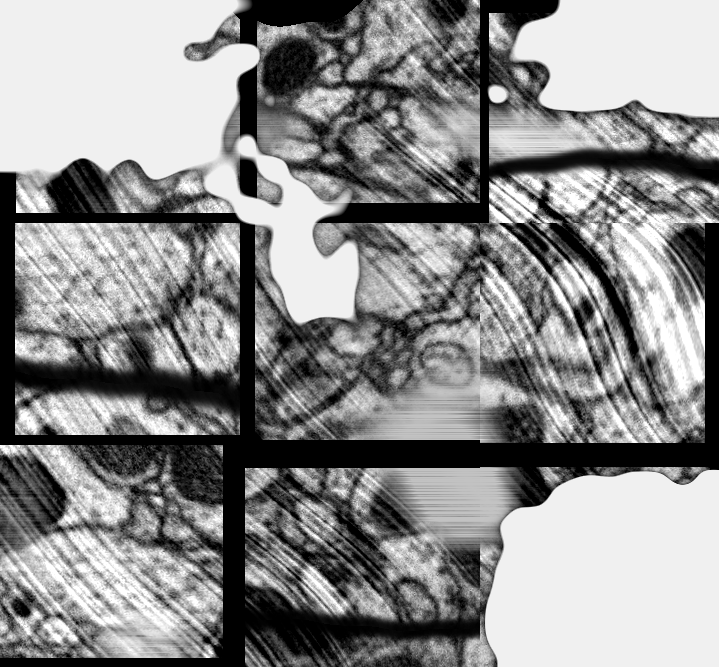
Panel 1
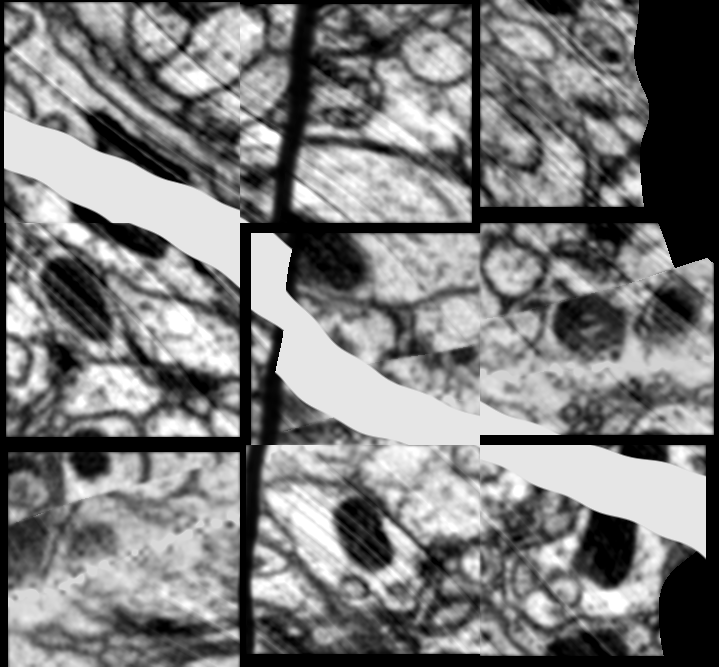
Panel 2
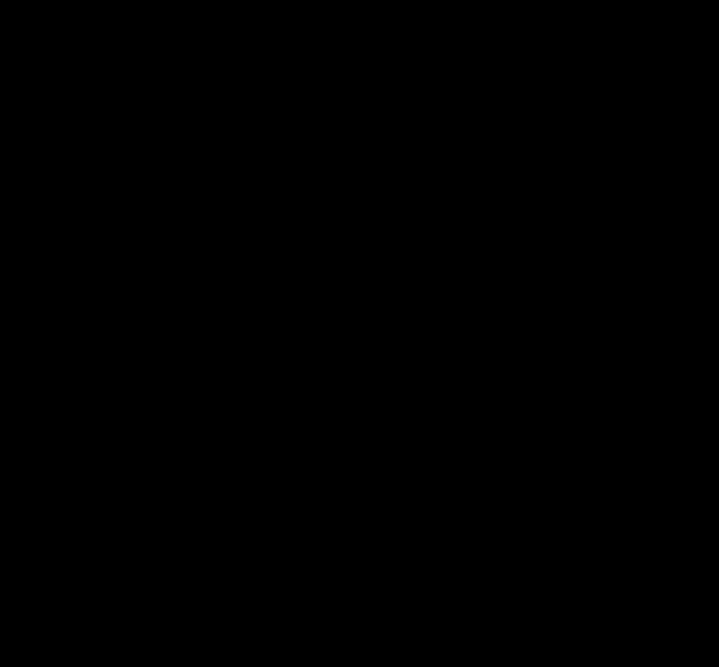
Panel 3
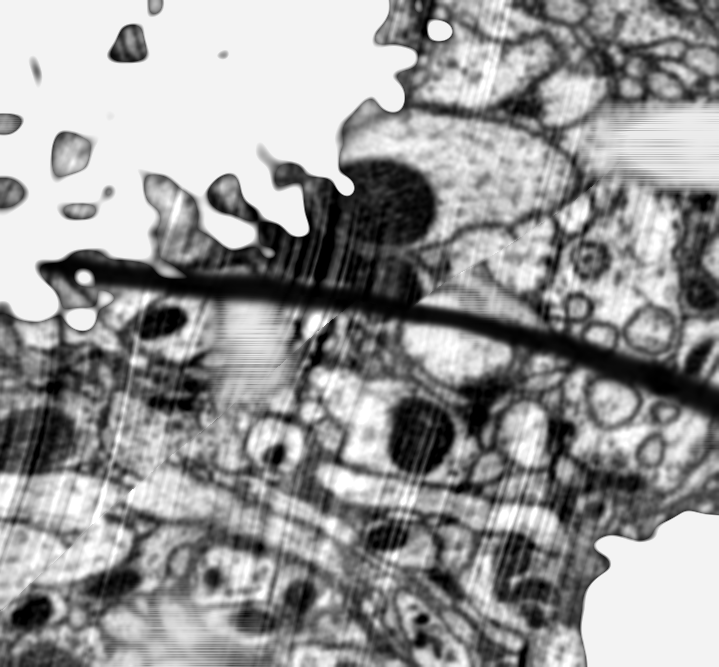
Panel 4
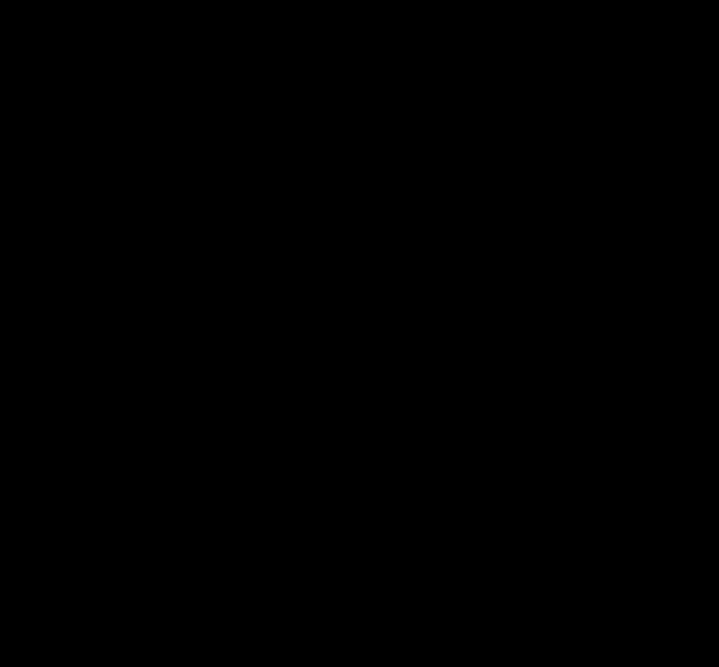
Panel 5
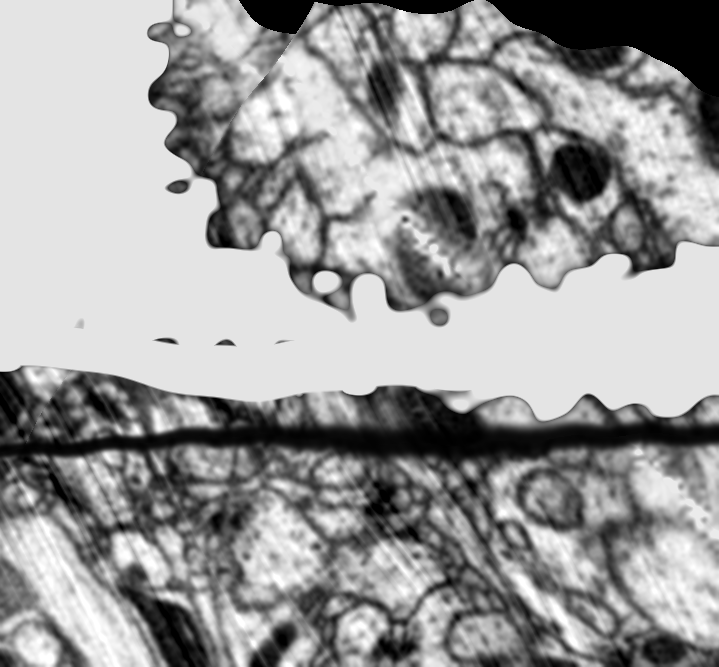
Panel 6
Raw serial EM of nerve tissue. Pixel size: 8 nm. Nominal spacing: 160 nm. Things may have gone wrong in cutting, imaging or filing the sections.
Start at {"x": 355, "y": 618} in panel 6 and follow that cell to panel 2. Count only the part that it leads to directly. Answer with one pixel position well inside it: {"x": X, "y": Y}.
{"x": 478, "y": 563}

